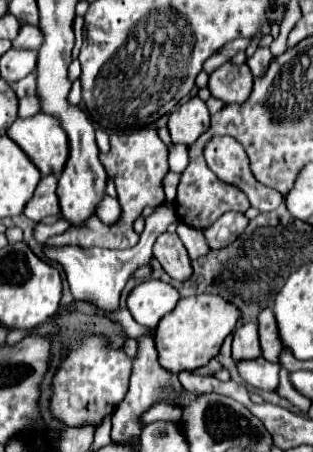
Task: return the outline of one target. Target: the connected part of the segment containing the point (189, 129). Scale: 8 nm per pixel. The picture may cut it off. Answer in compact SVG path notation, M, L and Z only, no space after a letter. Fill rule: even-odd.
M193 97L169 115L167 127L173 143L193 145L197 137L209 129L209 111L199 97Z

